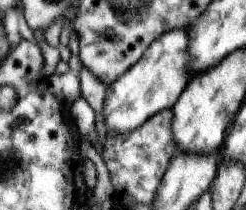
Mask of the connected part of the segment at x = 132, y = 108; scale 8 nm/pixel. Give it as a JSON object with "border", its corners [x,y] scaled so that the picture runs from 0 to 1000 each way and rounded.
{"border":[[[764,129],[756,138],[715,133],[671,148],[585,238],[569,281],[537,319],[524,319],[496,357],[484,357],[439,405],[435,452],[419,471],[419,510],[411,519],[435,633],[520,638],[524,624],[577,595],[618,548],[671,519],[691,524],[707,490],[715,490],[724,457],[740,443],[760,386],[776,367],[768,319],[760,314],[768,271],[752,252],[764,224],[760,157]]]}

